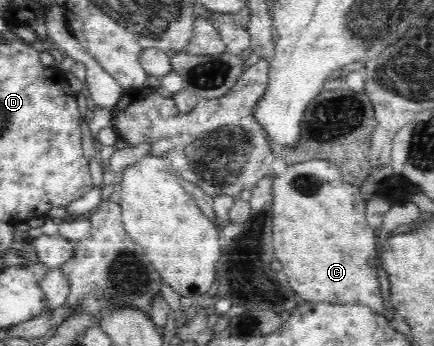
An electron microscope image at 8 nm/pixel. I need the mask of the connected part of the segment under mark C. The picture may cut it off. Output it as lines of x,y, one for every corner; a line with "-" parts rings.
310,160
310,162
299,162
295,165
288,165
286,172
275,175
273,178
273,217
272,217
272,238
276,258
281,262
283,271
287,276
288,288
295,294
304,298
308,302
328,302
328,303
359,303
368,306
378,314
384,312
382,296
380,296
380,284
378,284
378,252
376,252
376,238
374,230
366,222
367,201
362,199
359,183
346,182
341,173
340,167
333,162
326,160

